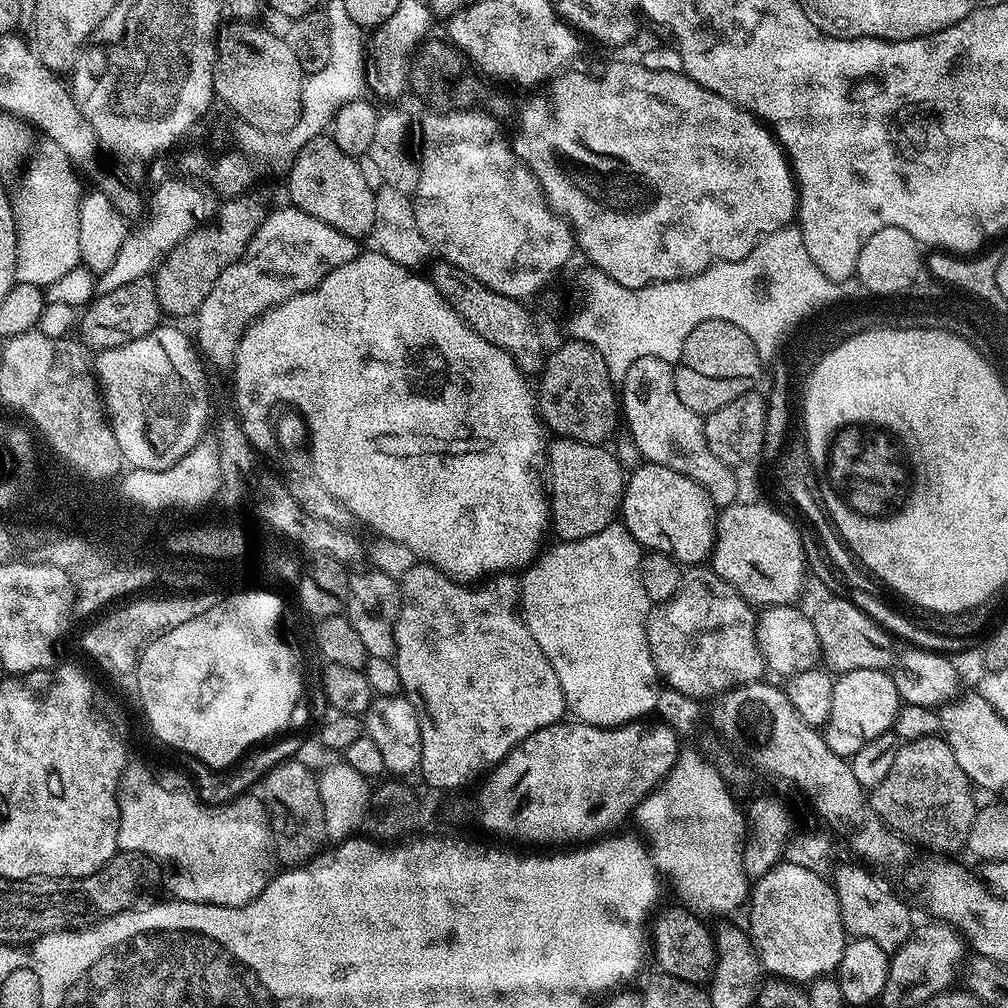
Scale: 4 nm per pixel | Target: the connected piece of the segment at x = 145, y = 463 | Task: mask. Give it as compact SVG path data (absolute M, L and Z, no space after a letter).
M157 326L150 334L134 342L97 351L96 360L94 356L94 375L102 393L106 415L114 430L114 438L118 438L123 463L129 469L162 471L172 467L202 440L203 432L210 424L208 386L204 368L200 365L201 357L191 339L188 341L176 328L164 327Z

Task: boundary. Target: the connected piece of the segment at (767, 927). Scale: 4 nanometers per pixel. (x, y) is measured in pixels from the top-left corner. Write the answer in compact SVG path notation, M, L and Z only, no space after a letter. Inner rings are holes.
M779 862L751 885L747 912L746 931L752 937L760 967L765 973L773 972L770 973L773 977L804 986L813 980L831 977L842 962L842 954L844 947L848 945L849 937L844 931L842 910L835 887L825 877L805 870L803 866Z

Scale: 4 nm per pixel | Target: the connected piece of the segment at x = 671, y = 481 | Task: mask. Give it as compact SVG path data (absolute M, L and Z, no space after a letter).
M641 463L641 468L631 469L624 486L622 505L622 523L628 529L628 535L640 543L641 549L661 552L672 557L684 566L700 566L712 555L716 538L717 505L713 504L710 494L690 478L670 470L666 466Z

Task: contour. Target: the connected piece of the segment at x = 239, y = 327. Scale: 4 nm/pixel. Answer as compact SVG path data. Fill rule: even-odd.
M291 206L276 209L273 207L262 222L262 226L258 226L258 234L254 234L242 258L238 258L233 264L226 266L222 274L218 274L218 282L214 282L210 294L206 294L206 302L202 302L200 309L194 313L194 321L196 320L194 338L198 343L199 351L205 357L208 355L218 367L231 369L236 359L236 348L249 324L275 304L281 304L283 300L297 296L300 292L309 292L311 288L317 288L331 272L338 270L338 266L346 266L346 262L354 262L354 258L362 251L361 245L356 244L359 244L357 237L342 234L342 230L334 230L334 226L326 226L326 222L318 222L318 218L302 210Z

